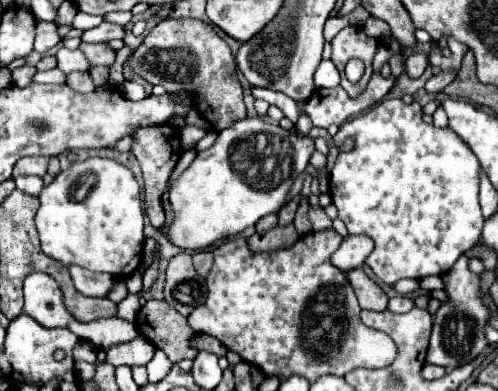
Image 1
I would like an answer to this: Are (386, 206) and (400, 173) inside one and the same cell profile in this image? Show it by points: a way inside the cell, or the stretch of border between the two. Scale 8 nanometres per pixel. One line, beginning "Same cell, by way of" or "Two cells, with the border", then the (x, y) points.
Same cell, by way of (395, 188)

